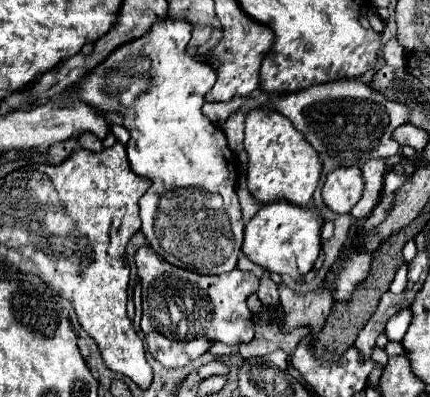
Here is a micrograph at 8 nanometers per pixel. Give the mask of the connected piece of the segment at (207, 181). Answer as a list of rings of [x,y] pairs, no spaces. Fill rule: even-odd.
[[[157,17],[151,29],[121,47],[117,47],[97,69],[87,73],[77,85],[77,97],[97,111],[123,111],[121,103],[117,99],[107,99],[103,95],[105,87],[105,71],[107,69],[119,69],[119,71],[131,71],[135,65],[135,59],[141,55],[147,55],[153,65],[149,69],[153,77],[153,85],[147,89],[145,95],[141,95],[133,107],[125,109],[129,111],[125,115],[125,127],[131,133],[131,139],[127,143],[127,157],[131,163],[131,169],[137,175],[149,177],[153,185],[145,191],[141,197],[141,231],[147,237],[147,243],[153,251],[157,251],[165,261],[169,261],[175,267],[191,269],[197,273],[227,273],[233,271],[237,265],[237,257],[241,253],[243,245],[243,221],[241,221],[241,207],[237,201],[237,167],[235,167],[235,153],[227,145],[227,137],[221,129],[215,129],[215,125],[209,121],[209,117],[201,111],[205,105],[205,95],[211,91],[217,79],[217,71],[213,63],[207,63],[199,59],[195,53],[187,49],[187,43],[191,41],[193,27],[187,21],[171,19],[171,17]],[[125,53],[131,53],[135,59],[123,59]]]

